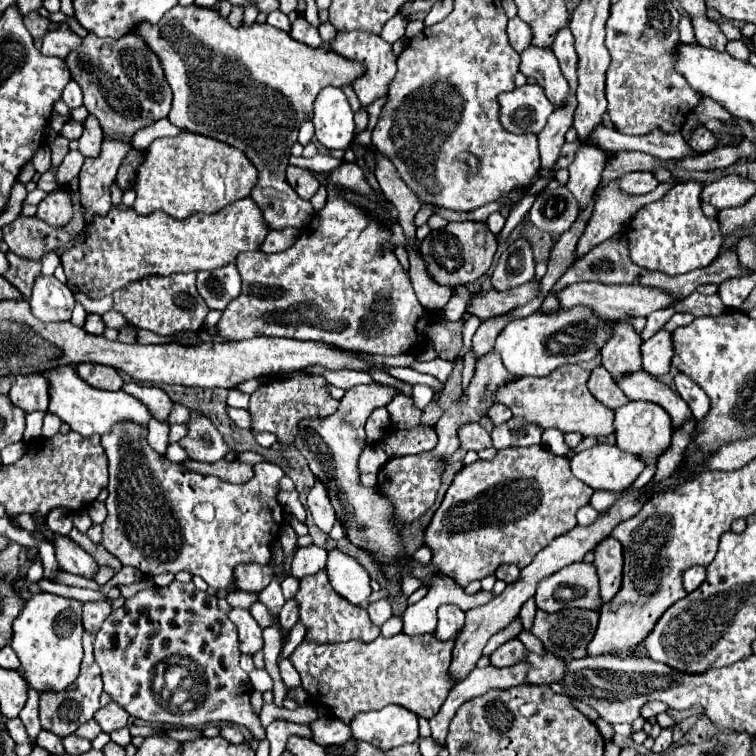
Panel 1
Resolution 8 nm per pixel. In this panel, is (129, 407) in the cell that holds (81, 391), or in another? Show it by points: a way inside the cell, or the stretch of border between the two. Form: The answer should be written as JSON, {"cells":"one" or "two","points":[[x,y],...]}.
{"cells":"one","points":[[105,400]]}

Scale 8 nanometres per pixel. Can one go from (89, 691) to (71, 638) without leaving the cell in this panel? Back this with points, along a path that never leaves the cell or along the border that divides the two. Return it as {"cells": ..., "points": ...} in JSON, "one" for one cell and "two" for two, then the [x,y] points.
{"cells":"two","points":[[40,695],[42,693],[67,691],[77,681],[84,656],[82,637],[86,631]]}

